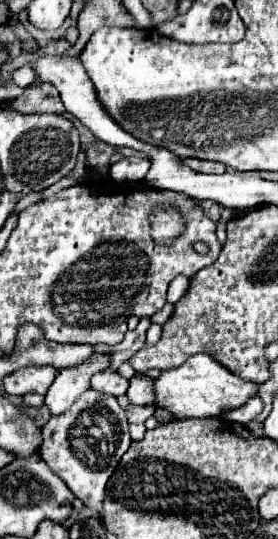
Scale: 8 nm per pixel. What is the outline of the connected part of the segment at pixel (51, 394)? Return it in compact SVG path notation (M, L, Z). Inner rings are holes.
M93 354L93 358L89 362L83 362L81 366L59 370L55 382L45 394L45 404L49 406L51 414L65 412L77 400L77 396L81 396L89 388L91 378L107 370L109 364L111 364L111 354Z

